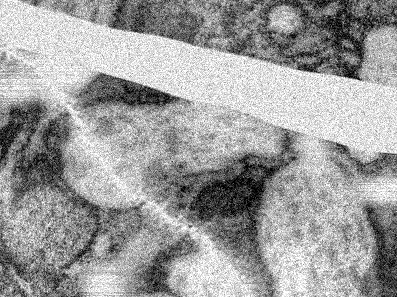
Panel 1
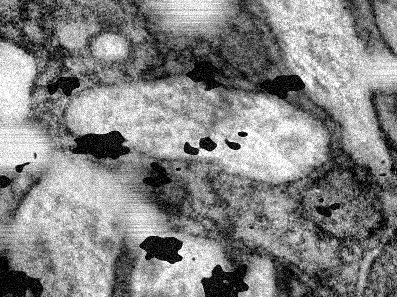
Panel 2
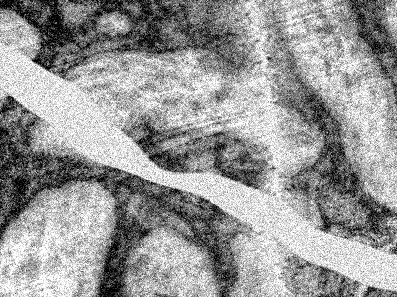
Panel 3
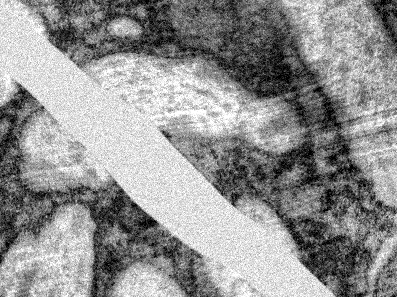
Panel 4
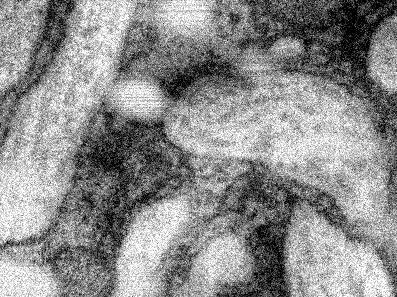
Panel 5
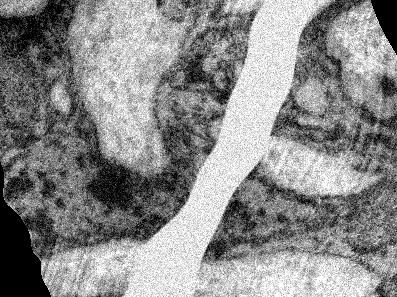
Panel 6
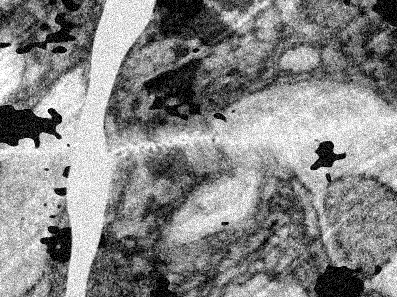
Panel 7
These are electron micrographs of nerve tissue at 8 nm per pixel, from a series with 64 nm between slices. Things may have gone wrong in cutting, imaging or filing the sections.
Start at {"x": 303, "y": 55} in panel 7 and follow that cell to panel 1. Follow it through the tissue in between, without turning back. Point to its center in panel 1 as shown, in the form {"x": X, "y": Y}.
{"x": 286, "y": 19}

